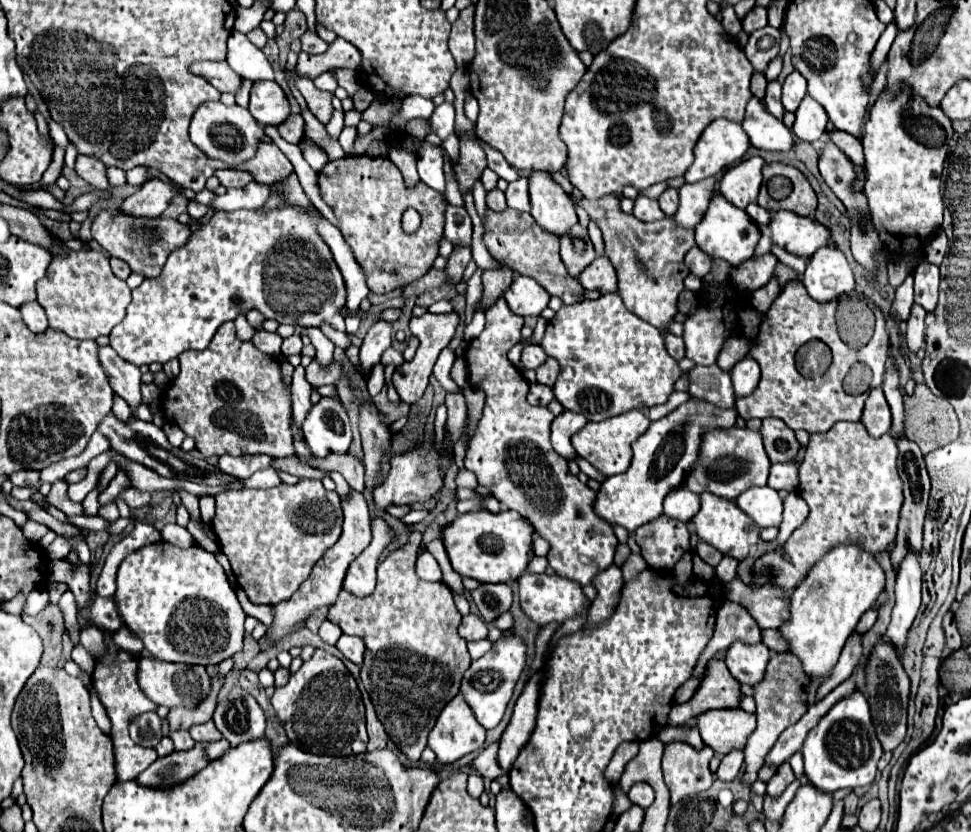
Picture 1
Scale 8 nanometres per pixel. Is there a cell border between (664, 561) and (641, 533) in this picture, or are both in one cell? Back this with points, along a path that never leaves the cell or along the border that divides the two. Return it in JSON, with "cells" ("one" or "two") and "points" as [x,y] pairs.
{"cells":"one","points":[[649,551]]}

